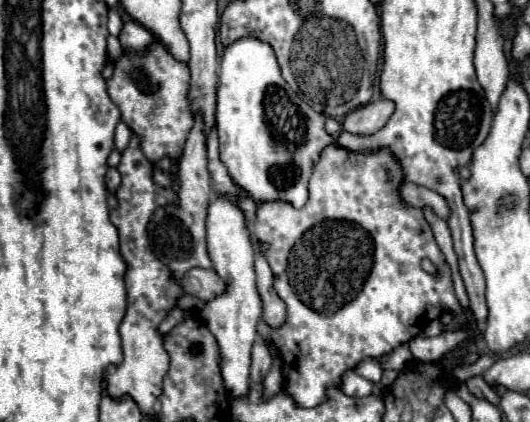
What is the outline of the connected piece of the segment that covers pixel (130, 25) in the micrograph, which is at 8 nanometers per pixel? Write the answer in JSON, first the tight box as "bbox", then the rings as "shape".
{"bbox":[118,20,156,52],"shape":[[[134,20],[124,22],[124,28],[122,28],[118,38],[120,38],[120,44],[126,52],[144,50],[148,44],[152,44],[156,40],[154,34],[150,34],[142,24],[138,24]]]}

